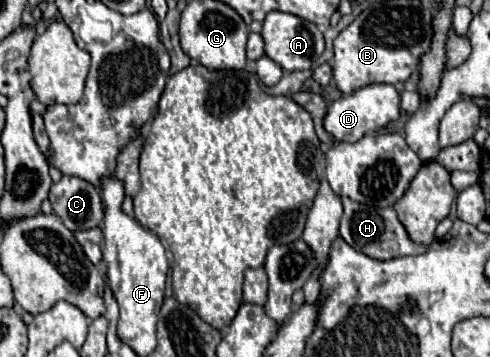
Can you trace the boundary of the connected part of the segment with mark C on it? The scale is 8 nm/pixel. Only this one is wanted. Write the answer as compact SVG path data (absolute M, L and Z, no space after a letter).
M62 176L60 182L52 184L50 202L54 214L72 232L88 230L102 222L102 198L92 184L80 178Z

